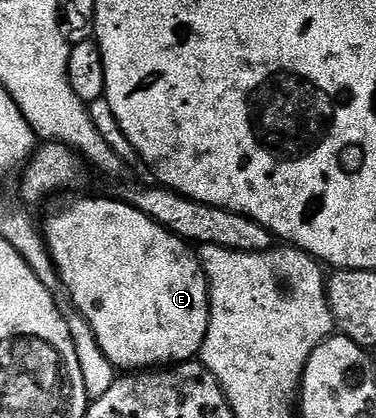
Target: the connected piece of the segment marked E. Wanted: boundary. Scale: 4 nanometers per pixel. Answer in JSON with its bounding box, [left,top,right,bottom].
[44,198,210,372]

